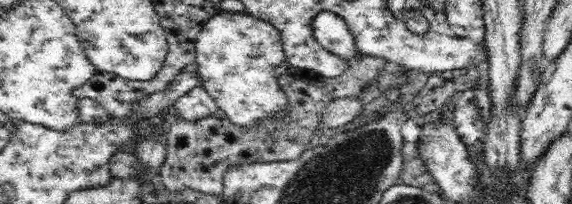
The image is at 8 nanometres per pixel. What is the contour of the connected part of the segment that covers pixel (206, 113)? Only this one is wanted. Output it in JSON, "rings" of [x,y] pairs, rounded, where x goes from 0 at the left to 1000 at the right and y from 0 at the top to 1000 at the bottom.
{"rings":[[[353,417],[332,441],[316,480],[311,480],[311,495],[302,525],[311,544],[313,578],[322,578],[330,598],[343,598],[344,588],[353,588],[353,578],[365,578],[381,539],[381,520]]]}

